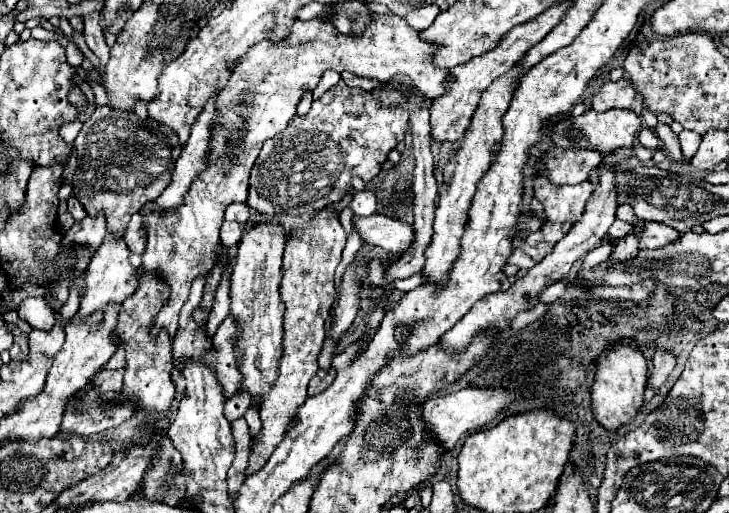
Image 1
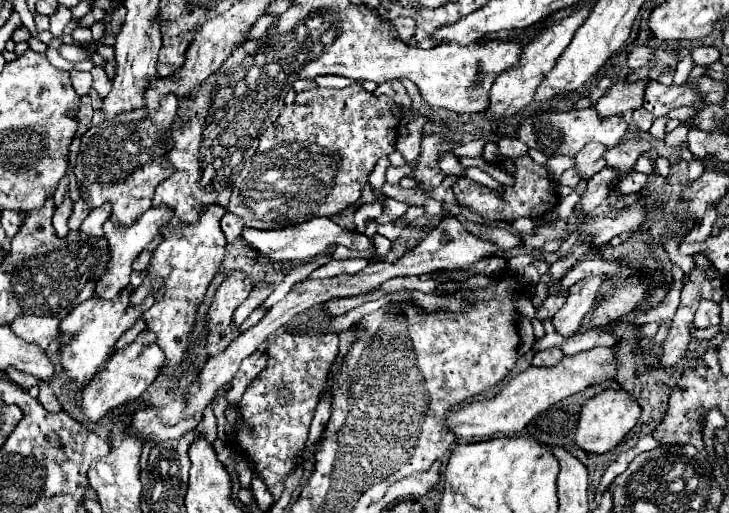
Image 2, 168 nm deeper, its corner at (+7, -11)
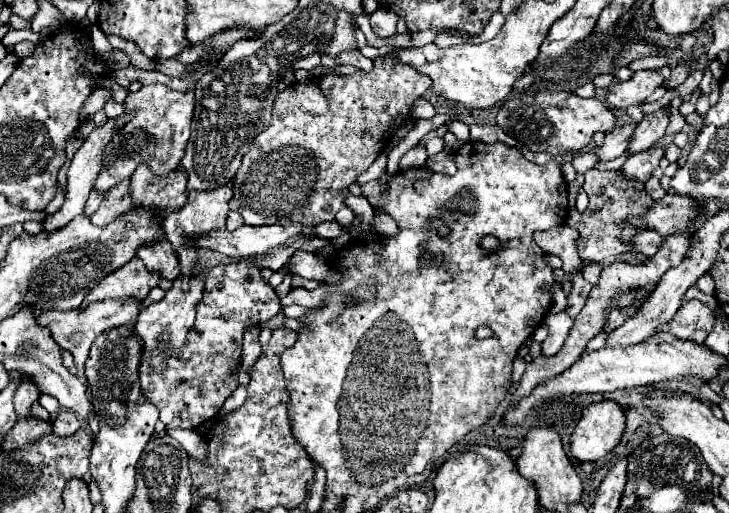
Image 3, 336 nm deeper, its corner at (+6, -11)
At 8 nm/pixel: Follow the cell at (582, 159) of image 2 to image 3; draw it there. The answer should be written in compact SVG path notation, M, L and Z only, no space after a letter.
M623 123L623 125L615 127L613 131L609 131L605 135L603 147L599 147L595 151L601 157L601 161L609 161L609 159L623 155L623 151L627 151L627 147L629 147L629 139L631 139L635 127L637 127L637 123Z

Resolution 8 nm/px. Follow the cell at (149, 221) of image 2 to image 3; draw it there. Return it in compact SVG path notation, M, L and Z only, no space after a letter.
M141 163L131 175L129 191L135 205L161 209L159 213L165 217L187 203L187 175L177 167L167 177L161 177Z

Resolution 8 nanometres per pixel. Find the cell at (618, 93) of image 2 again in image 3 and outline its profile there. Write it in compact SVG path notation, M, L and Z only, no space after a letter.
M655 69L635 71L629 81L611 83L607 87L607 103L619 109L627 109L629 105L641 105L641 101L647 99L661 83L663 75Z

